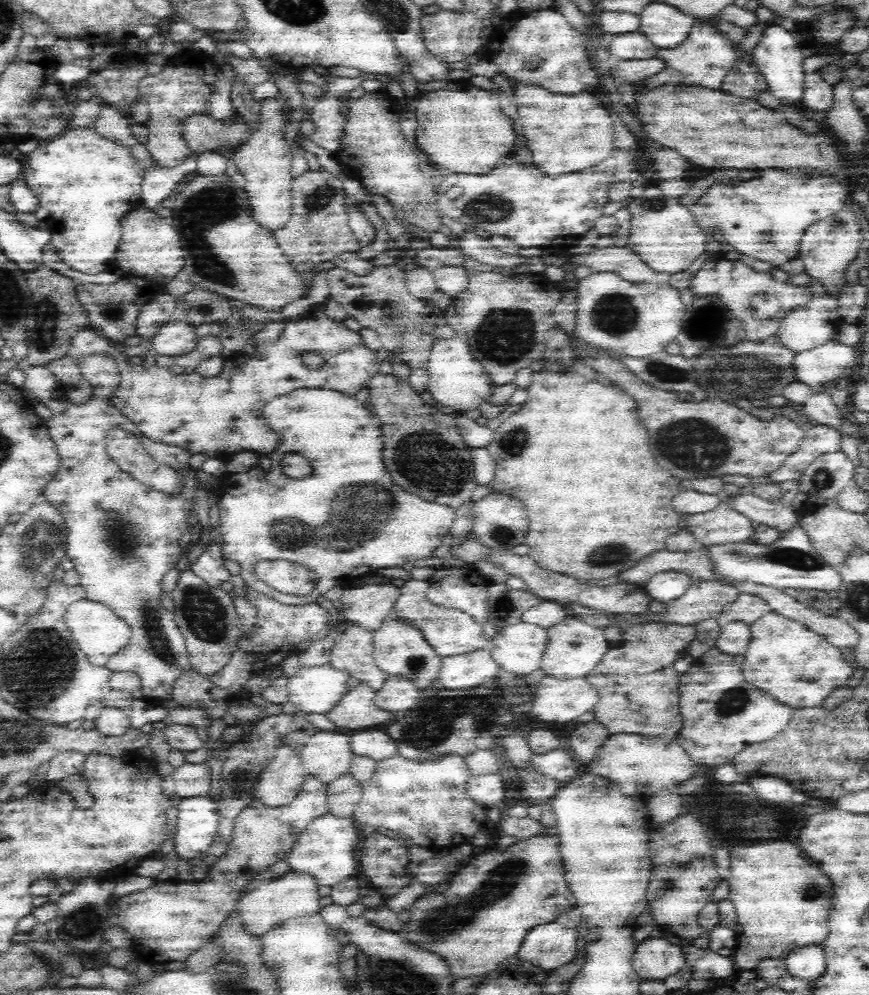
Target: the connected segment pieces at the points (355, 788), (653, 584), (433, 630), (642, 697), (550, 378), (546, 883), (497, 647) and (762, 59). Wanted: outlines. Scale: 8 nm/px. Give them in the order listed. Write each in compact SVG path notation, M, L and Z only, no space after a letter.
M349 772L327 784L328 810L338 817L352 817L362 796L361 783Z
M680 571L658 572L644 584L647 595L656 602L665 602L678 600L691 585L690 575Z
M406 580L400 585L400 596L394 604L392 617L400 619L400 622L412 623L412 626L418 627L426 642L434 648L434 651L441 657L450 657L471 653L482 649L486 644L482 625L478 624L466 612L460 612L455 608L442 608L432 604L427 599L429 583L422 580Z
M651 622L636 623L624 627L622 644L607 650L590 678L591 685L599 693L596 708L592 712L596 722L604 724L604 728L610 734L639 734L644 738L676 740L680 734L683 720L678 712L678 696L680 696L678 694L678 678L680 673L675 671L674 664L679 656L686 653L695 634L695 625Z
M545 370L538 371L532 375L531 384L529 385L528 391L528 400L520 406L520 410L518 412L511 414L508 416L502 424L500 424L499 428L493 430L494 435L491 443L487 447L488 453L490 456L494 458L496 461L495 473L493 481L491 482L492 488L494 488L496 493L502 493L510 495L524 503L526 510L528 510L529 517L529 526L526 537L524 539L524 543L530 546L529 555L536 561L538 567L544 569L545 571L554 571L563 575L572 576L572 578L578 580L600 580L603 578L612 578L612 576L618 576L619 572L627 571L630 567L634 567L636 563L639 562L640 559L644 558L646 555L650 556L654 554L654 552L658 552L665 548L665 544L667 543L667 538L677 534L681 528L683 528L683 516L681 516L672 506L672 501L675 496L679 494L683 488L681 487L681 483L677 478L674 478L670 472L666 472L666 470L662 470L656 462L654 462L654 456L650 454L650 446L648 446L648 434L646 434L646 428L640 424L640 420L636 418L637 406L636 402L632 399L632 396L629 396L627 393L624 393L622 389L620 389L617 385L611 384L605 381L600 380L588 380L588 378L583 377L580 374L576 373L561 373L559 370Z
M552 829L515 842L505 851L493 849L473 855L447 883L450 886L446 892L426 893L412 904L410 919L403 924L402 932L406 934L402 936L412 944L420 944L420 948L428 948L428 952L442 956L456 978L484 977L502 967L504 960L517 955L532 928L554 922L574 908L575 897L566 886L567 870L559 851L559 837Z
M520 621L501 628L490 642L490 652L504 674L528 676L541 668L548 629Z
M766 25L762 38L759 38L758 46L754 49L751 57L757 70L764 77L767 91L780 102L781 106L802 106L804 94L804 62L800 60L788 60L794 58L794 38L788 36L788 32L780 26Z

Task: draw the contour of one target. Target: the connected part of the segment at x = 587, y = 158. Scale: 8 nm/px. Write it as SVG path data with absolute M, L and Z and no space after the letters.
M517 84L513 90L522 134L532 152L532 164L544 174L560 176L592 168L614 150L612 118L604 108L590 108L590 94L550 94L534 84Z

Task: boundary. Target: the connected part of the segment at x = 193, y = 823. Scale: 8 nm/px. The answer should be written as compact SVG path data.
M210 796L180 799L176 832L170 842L179 859L188 861L206 856L214 842L219 823L217 803Z

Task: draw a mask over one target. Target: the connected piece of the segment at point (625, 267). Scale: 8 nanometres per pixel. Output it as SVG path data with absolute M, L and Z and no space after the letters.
M628 246L593 248L585 255L571 256L574 267L589 266L592 272L613 272L628 282L655 281L656 284L669 284L671 274L654 272Z

